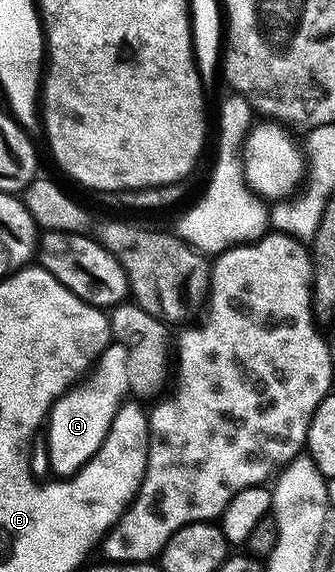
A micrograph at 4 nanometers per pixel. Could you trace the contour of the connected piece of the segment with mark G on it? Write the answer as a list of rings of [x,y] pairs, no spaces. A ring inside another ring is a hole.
[[[114,341],[99,355],[87,375],[65,391],[49,411],[50,458],[57,471],[72,473],[73,468],[80,466],[88,455],[104,443],[114,417],[129,393],[126,347]]]

